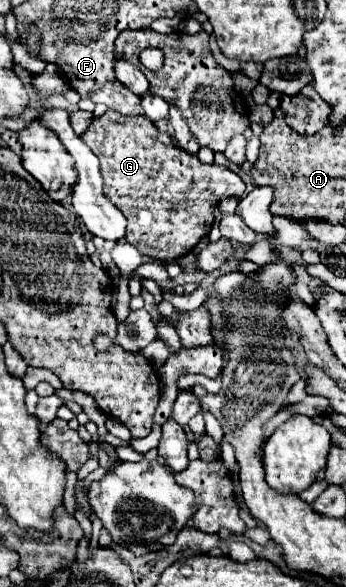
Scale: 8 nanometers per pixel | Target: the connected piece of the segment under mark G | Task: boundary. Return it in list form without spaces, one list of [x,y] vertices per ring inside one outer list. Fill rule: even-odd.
[[[109,109],[105,115],[93,119],[81,139],[101,161],[101,175],[107,185],[107,197],[127,217],[127,243],[131,243],[141,255],[147,255],[163,265],[185,257],[199,243],[199,239],[211,231],[215,221],[213,205],[217,201],[229,195],[245,195],[245,183],[237,173],[223,165],[201,163],[197,155],[185,153],[185,149],[177,147],[169,133],[159,133],[157,127],[143,115],[125,117]]]

